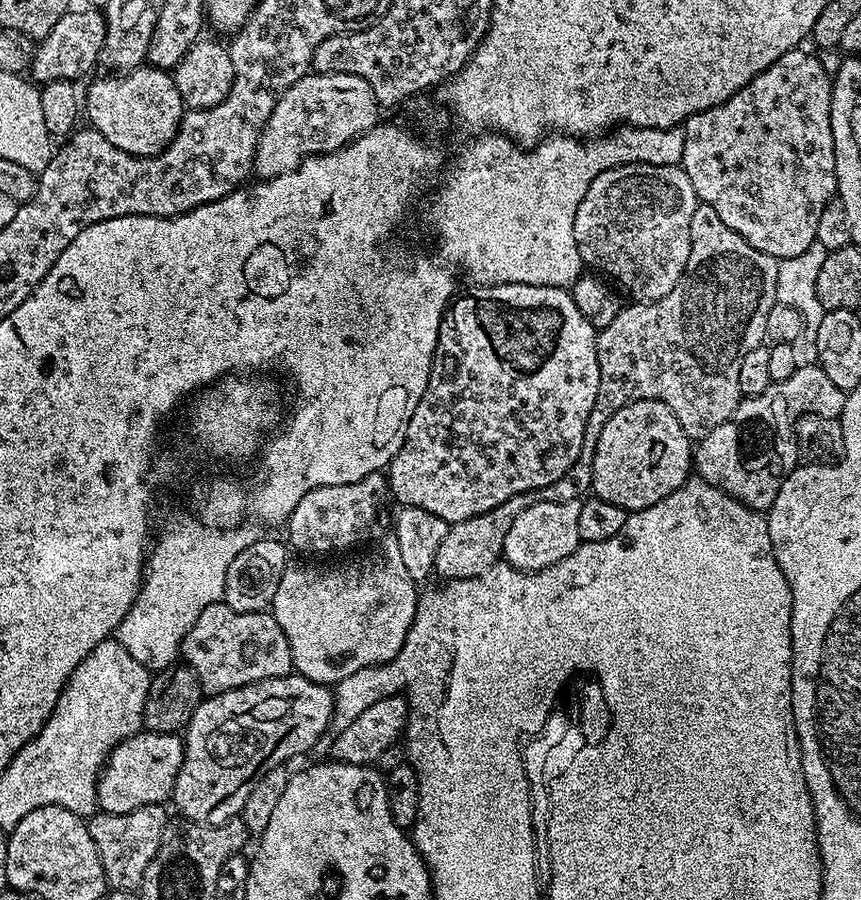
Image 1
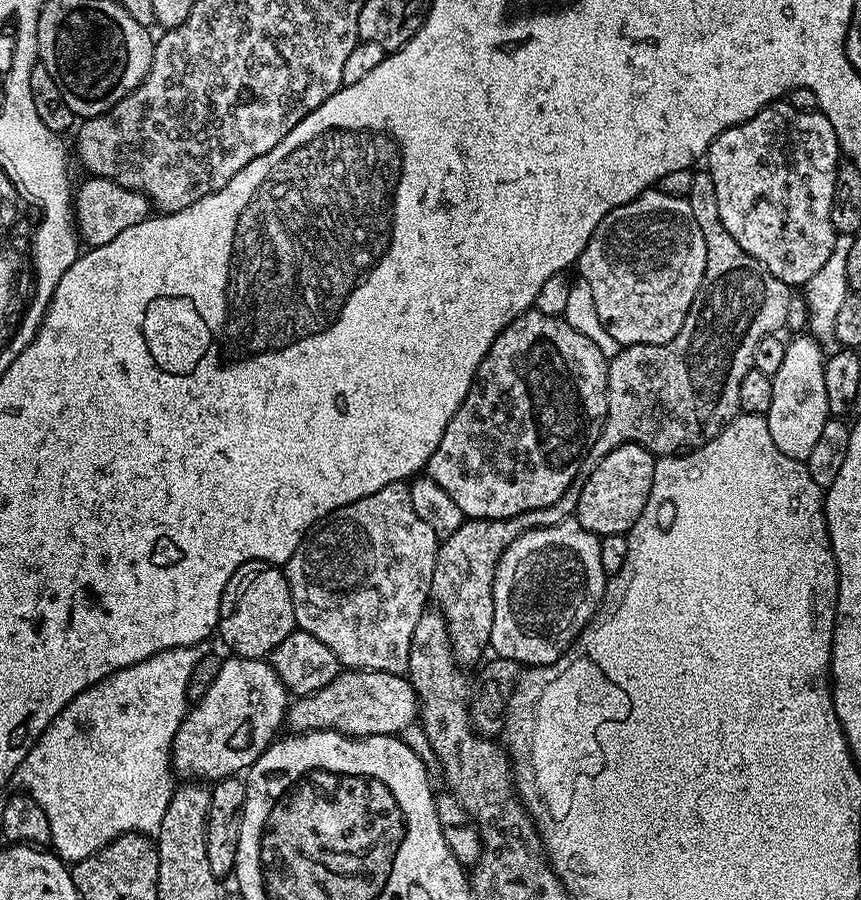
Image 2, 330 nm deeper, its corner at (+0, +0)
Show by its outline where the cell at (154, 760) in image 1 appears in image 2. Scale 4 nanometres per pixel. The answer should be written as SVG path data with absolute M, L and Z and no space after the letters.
M235 654L221 659L218 678L214 678L214 686L206 690L201 700L189 707L182 726L172 743L172 766L184 778L195 778L200 782L215 782L228 776L240 776L247 773L252 763L262 755L269 744L277 739L280 724L285 723L290 703L290 693L284 687L282 678L272 669L267 659L251 660Z

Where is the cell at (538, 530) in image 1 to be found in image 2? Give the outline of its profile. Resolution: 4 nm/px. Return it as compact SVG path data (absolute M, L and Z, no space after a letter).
M574 516L538 528L529 527L509 541L497 557L494 578L494 625L489 647L499 658L536 667L555 662L596 615L604 600L608 577L602 570L601 539L585 530Z

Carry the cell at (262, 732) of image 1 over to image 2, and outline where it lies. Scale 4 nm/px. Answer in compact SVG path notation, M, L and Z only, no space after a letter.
M342 670L322 690L293 699L288 705L287 727L302 732L343 732L345 736L395 736L417 723L416 692L407 675Z

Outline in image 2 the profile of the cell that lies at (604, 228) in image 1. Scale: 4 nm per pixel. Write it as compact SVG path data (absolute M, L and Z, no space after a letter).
M649 190L604 213L596 222L586 250L582 250L579 268L579 279L590 282L598 318L610 330L614 342L621 346L666 343L682 330L682 322L686 322L686 314L700 289L706 270L706 242L698 222L694 222L694 210L690 210L687 198Z

